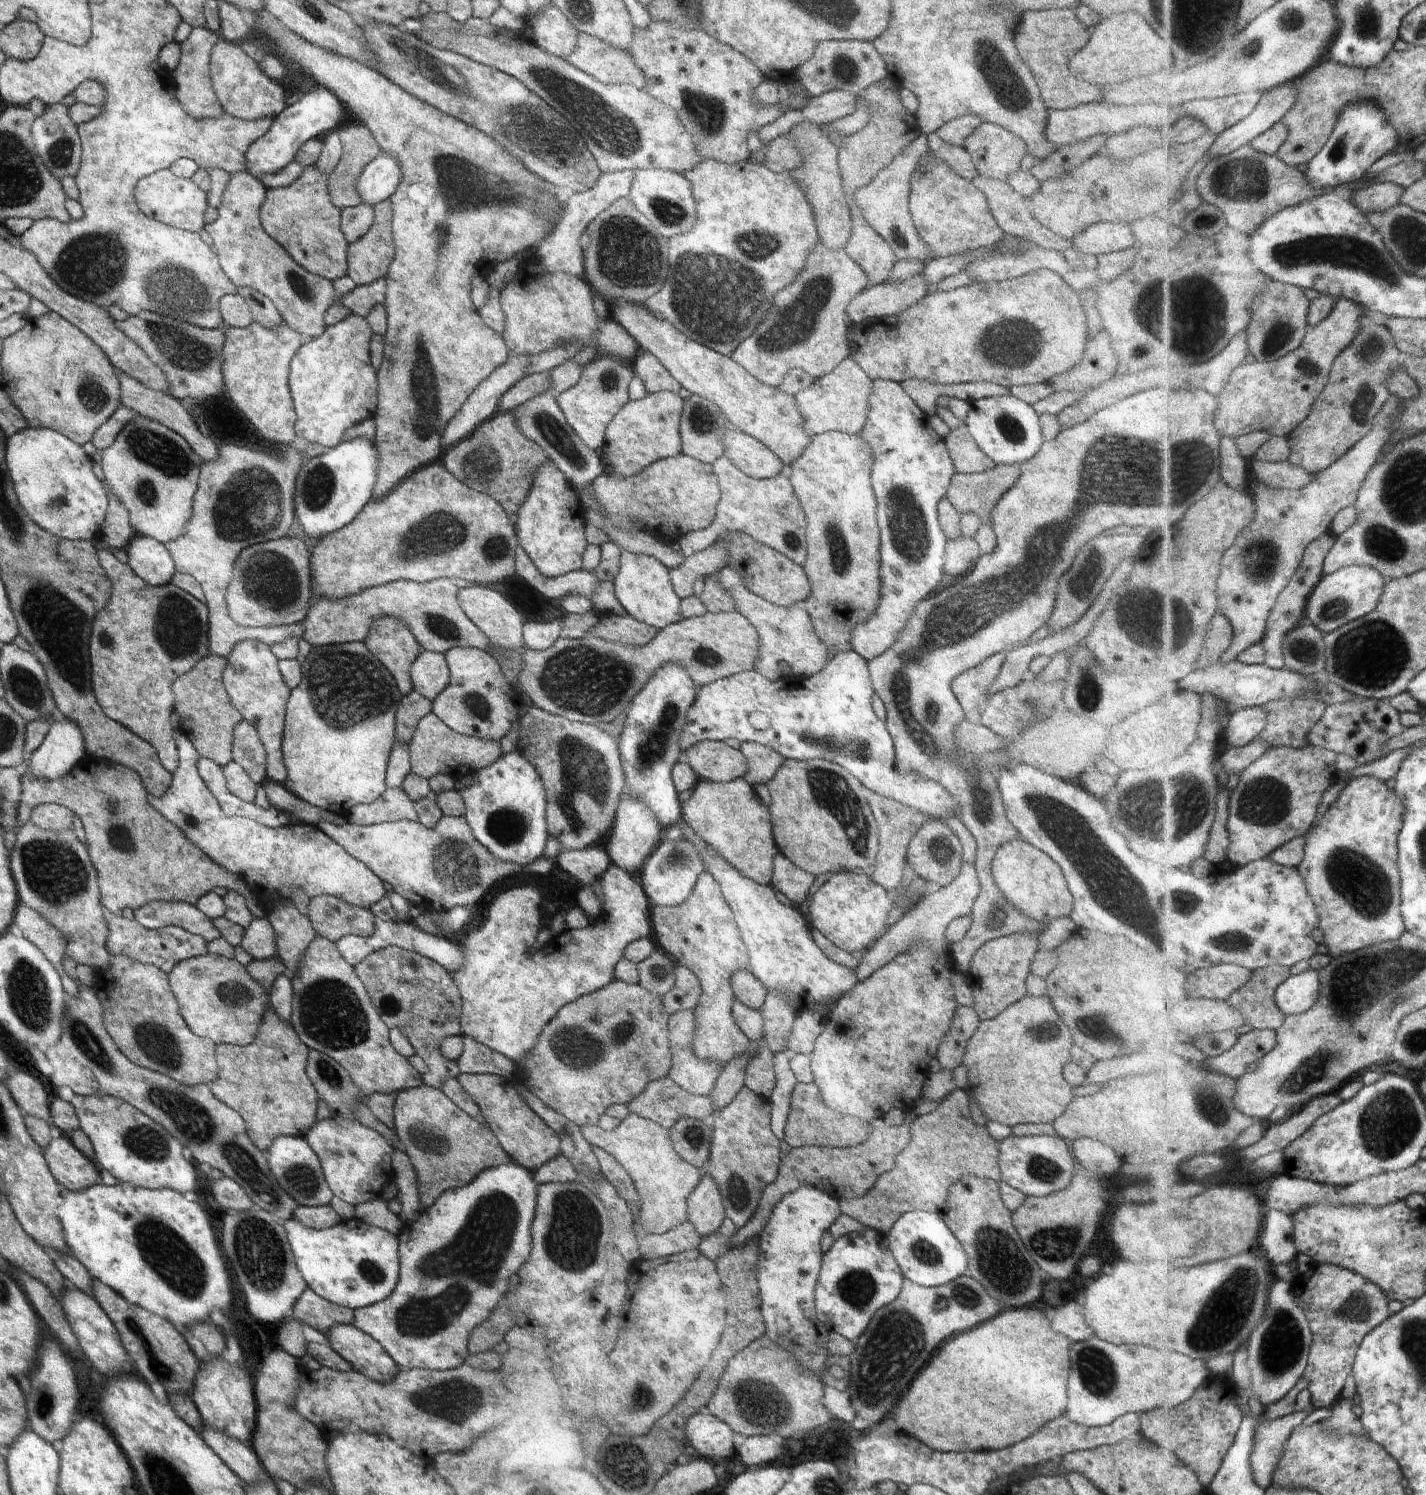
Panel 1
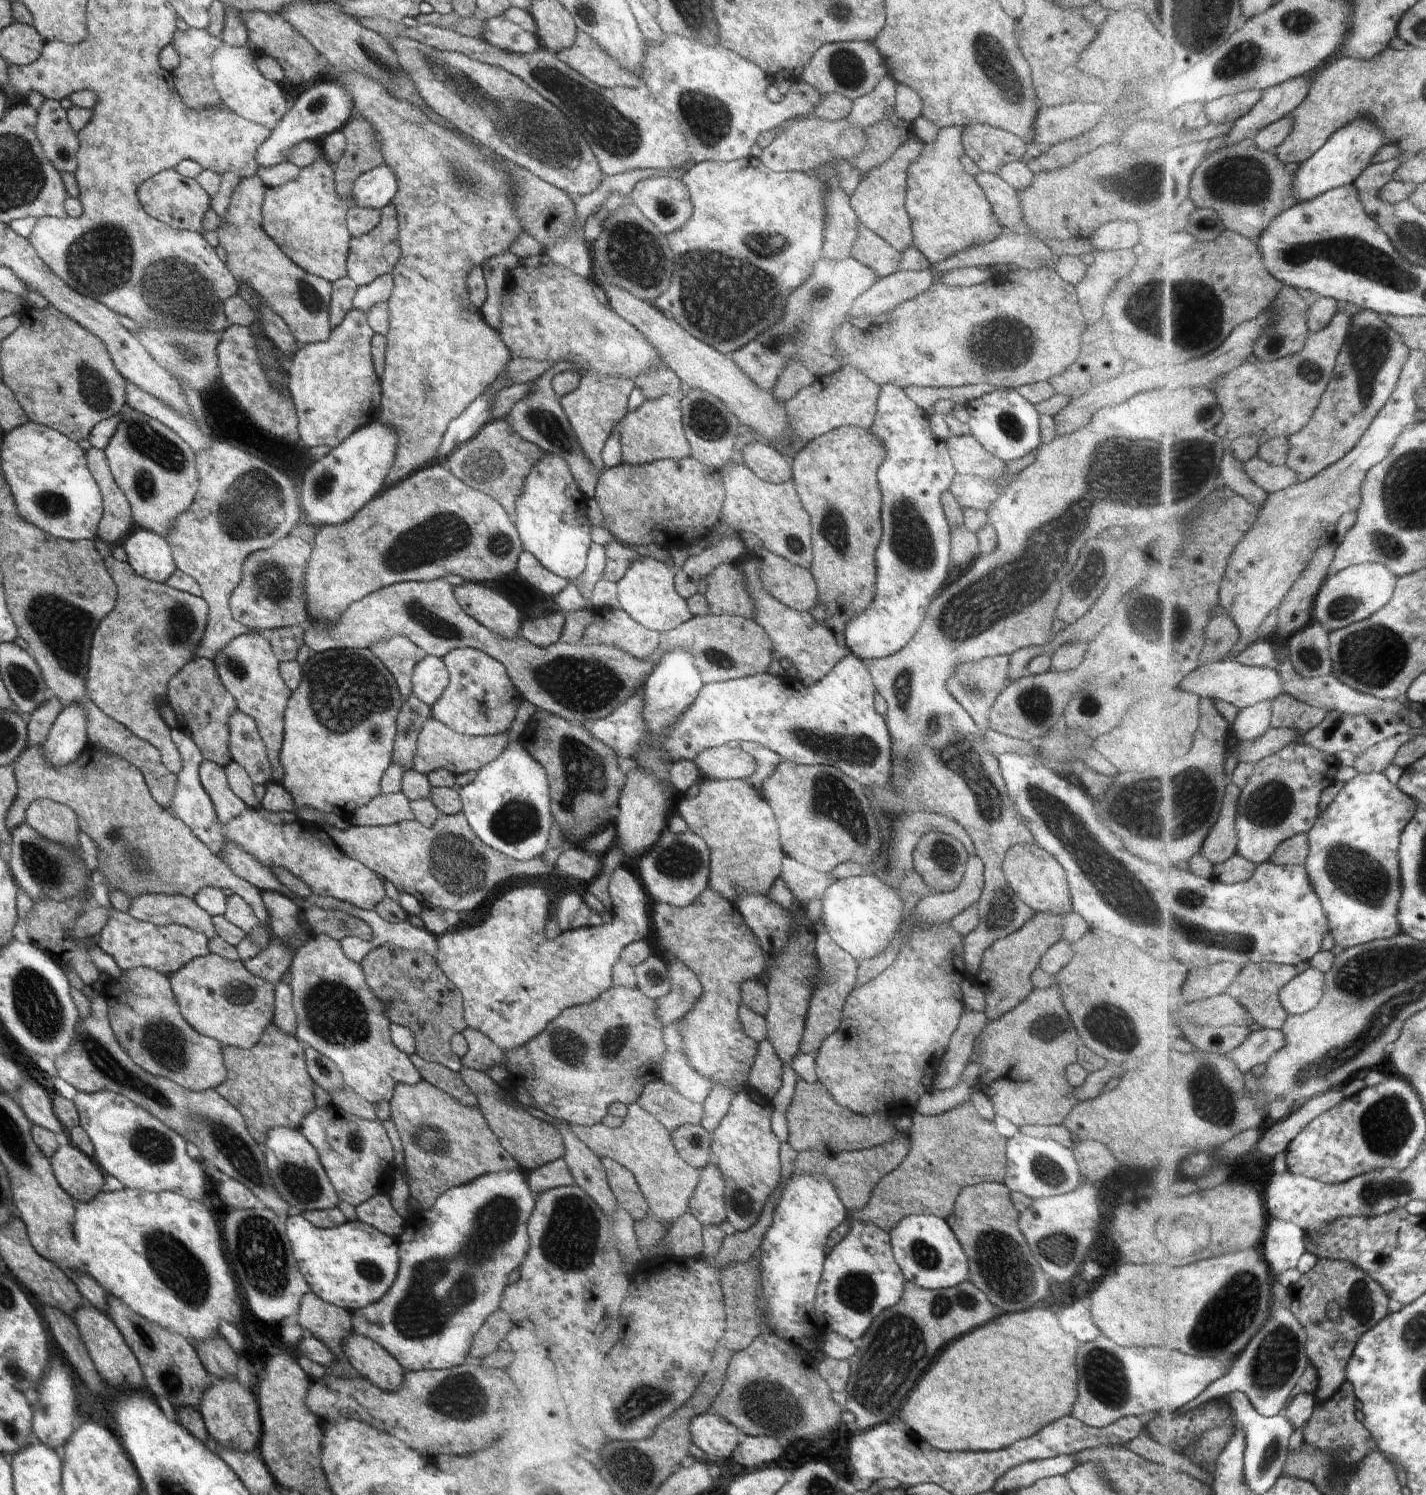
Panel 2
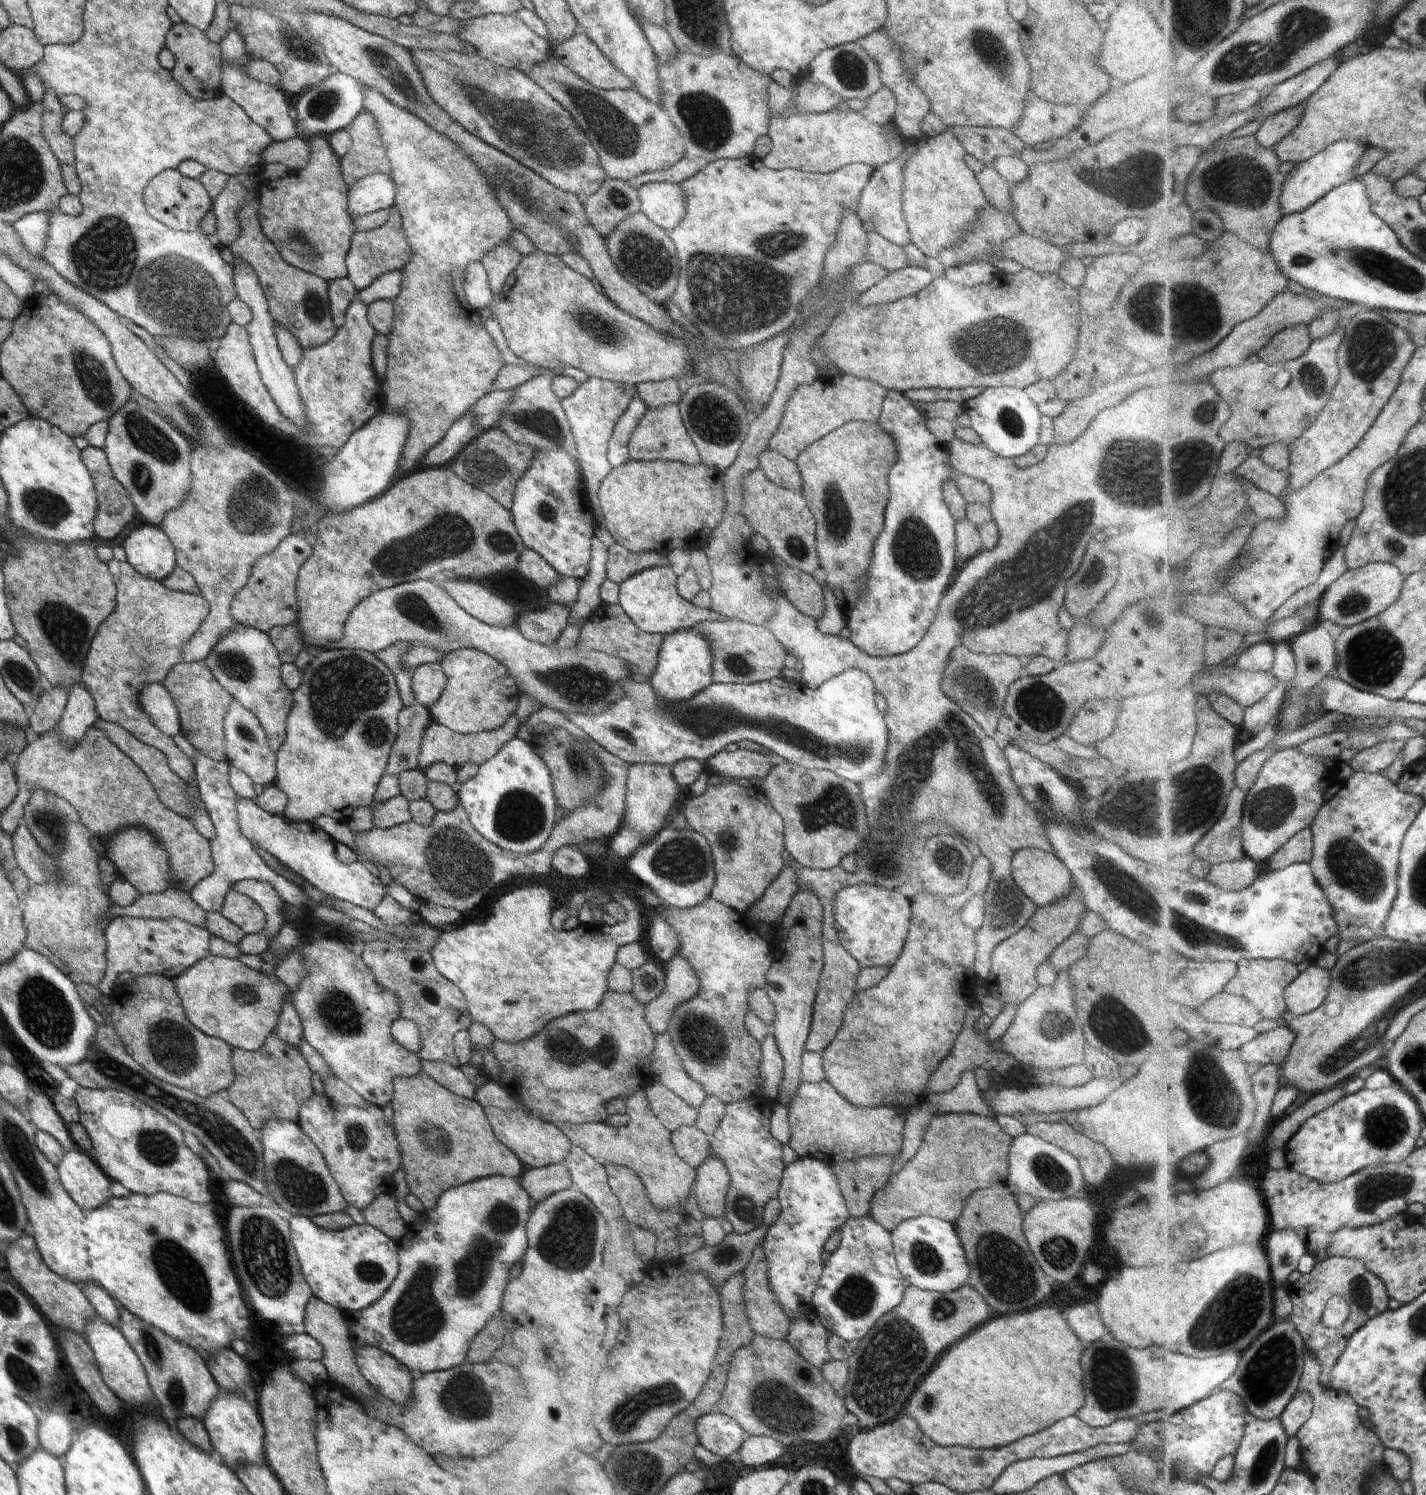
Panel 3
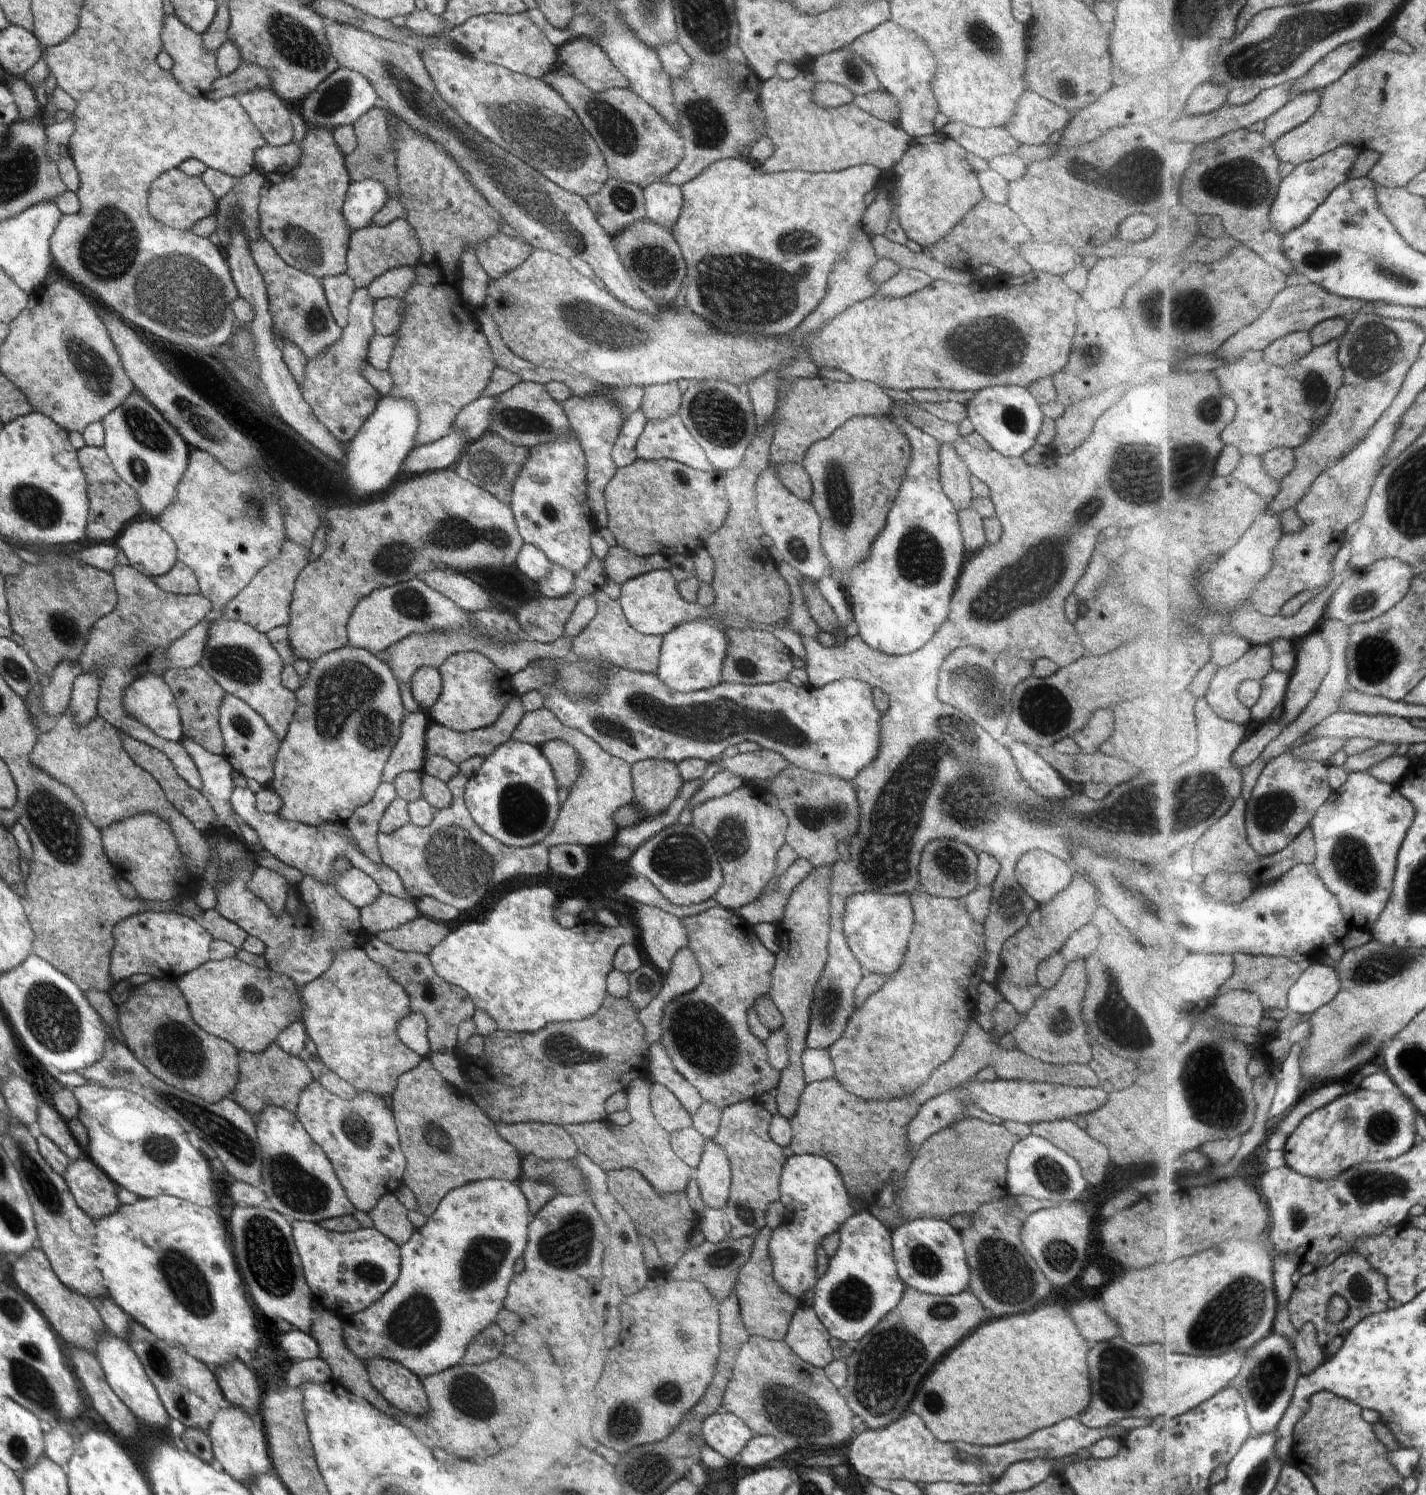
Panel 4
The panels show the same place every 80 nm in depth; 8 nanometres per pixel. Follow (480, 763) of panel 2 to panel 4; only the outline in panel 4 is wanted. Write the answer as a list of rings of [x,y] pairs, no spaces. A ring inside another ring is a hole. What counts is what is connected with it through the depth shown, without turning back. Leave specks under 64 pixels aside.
[[[518,696],[509,702],[508,706],[499,714],[493,725],[482,727],[481,729],[464,732],[453,731],[447,726],[432,721],[426,733],[425,747],[427,756],[440,755],[457,765],[468,760],[468,758],[472,758],[472,756],[484,756],[486,758],[498,746],[510,741],[511,734],[520,724],[524,713],[525,710],[521,703],[521,697]]]

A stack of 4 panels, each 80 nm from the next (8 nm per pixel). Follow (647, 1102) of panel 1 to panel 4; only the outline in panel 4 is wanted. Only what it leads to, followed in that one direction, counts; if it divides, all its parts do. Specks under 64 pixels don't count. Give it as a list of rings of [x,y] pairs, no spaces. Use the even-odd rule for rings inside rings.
[[[651,1083],[649,1099],[652,1112],[664,1130],[673,1133],[692,1126],[692,1119],[687,1110],[662,1084]]]

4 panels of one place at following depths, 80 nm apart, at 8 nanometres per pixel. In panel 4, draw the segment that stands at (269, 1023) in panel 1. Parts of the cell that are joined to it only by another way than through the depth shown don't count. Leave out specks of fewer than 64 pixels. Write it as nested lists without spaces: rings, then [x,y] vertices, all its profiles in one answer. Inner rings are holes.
[[[275,1042],[268,1045],[262,1053],[238,1053],[239,1079],[236,1088],[229,1098],[235,1100],[242,1108],[245,1108],[254,1121],[265,1105],[276,1105],[293,1115],[297,1111],[300,1093],[312,1081],[312,1074],[304,1063],[303,1057],[295,1057],[284,1052]]]

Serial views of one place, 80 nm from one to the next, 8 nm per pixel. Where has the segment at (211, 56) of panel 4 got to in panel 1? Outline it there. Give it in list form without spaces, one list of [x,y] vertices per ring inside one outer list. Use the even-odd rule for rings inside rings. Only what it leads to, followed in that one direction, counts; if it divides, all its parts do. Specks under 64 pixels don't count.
[[[194,27],[184,41],[179,43],[181,57],[178,66],[171,71],[173,81],[177,90],[177,99],[184,110],[192,115],[192,118],[216,118],[223,112],[222,105],[214,92],[211,76],[209,75],[209,64],[214,46],[221,41],[220,35],[208,30],[206,27]]]

